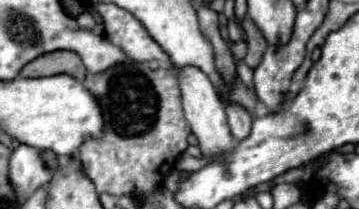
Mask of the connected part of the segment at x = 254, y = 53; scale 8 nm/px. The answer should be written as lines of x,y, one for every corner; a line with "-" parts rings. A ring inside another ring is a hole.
246,18
246,24
244,24
244,32
246,32
246,38
248,40
248,54
246,54
246,64
254,70
262,56
264,56
264,50
266,50
266,40
262,40
262,34
258,32
258,28
254,28
254,22
250,18

